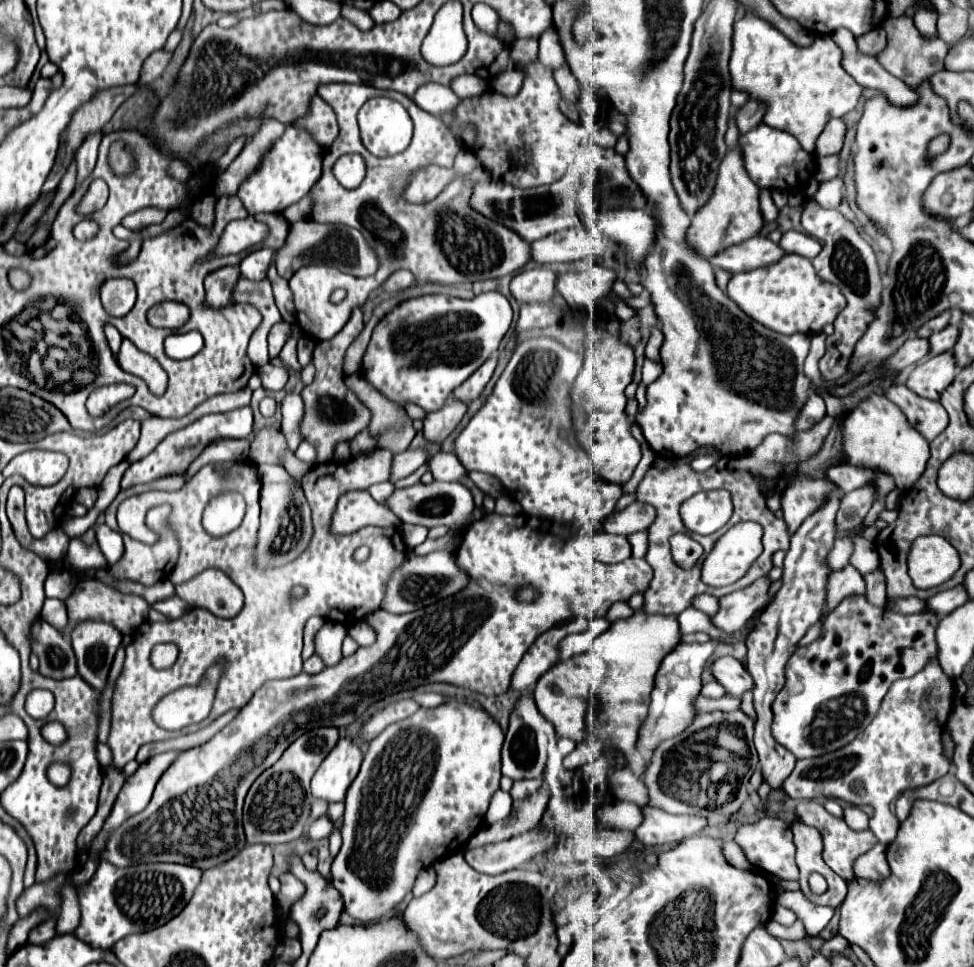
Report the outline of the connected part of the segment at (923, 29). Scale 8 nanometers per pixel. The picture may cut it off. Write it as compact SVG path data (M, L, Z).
M918 8L914 16L914 26L920 30L922 36L926 36L928 40L934 40L938 36L936 18L938 18L936 12L932 12L930 8Z

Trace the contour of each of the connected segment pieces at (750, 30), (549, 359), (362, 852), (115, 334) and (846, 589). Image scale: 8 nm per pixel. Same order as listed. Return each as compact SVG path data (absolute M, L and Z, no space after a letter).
M752 10L734 22L734 48L730 56L732 88L766 104L762 122L792 134L806 152L814 152L814 142L826 122L848 114L862 94L862 86L848 76L840 60L842 50L830 36L818 36L812 46L800 48L770 22L756 18Z
M538 336L524 340L514 348L514 354L494 384L494 392L486 404L472 416L468 426L460 432L456 440L456 456L468 472L488 472L502 480L504 492L516 498L524 514L529 517L548 519L563 523L572 522L573 526L604 520L612 514L616 500L622 496L618 484L602 482L590 464L588 452L580 446L572 432L570 420L570 400L568 390L578 370L582 368L584 356L560 344L550 336Z
M450 700L450 702L446 702L438 708L418 708L414 712L414 716L404 718L396 724L390 724L388 728L384 728L384 732L380 732L380 736L376 736L370 742L368 752L366 752L364 762L362 762L362 768L360 768L358 776L354 778L354 782L350 784L350 788L346 792L346 820L342 824L342 830L340 830L344 844L340 848L340 854L332 862L332 886L342 894L344 910L356 922L372 924L372 922L378 922L382 916L392 914L394 908L400 904L400 900L406 896L406 892L412 890L412 884L414 884L414 880L416 880L416 876L422 868L428 868L436 860L462 850L464 844L468 842L468 838L482 826L484 814L486 814L488 804L490 804L490 798L500 788L498 780L502 776L502 772L500 772L502 742L504 742L504 734L502 734L500 726L492 720L492 716L488 716L488 712L484 712L480 708L474 708L470 704L464 704L460 700Z
M104 324L104 332L106 332L106 338L108 338L108 342L110 342L110 348L112 348L114 356L118 356L118 350L120 350L120 340L122 340L120 332L118 332L112 324Z
M850 564L842 570L832 570L832 576L828 576L828 596L826 596L826 610L832 612L844 598L866 594L866 584L862 574L852 568Z

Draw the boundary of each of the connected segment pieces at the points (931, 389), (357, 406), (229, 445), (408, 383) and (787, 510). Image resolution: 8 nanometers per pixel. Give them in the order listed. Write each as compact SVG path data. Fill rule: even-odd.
M944 352L916 364L916 368L910 372L906 380L906 386L922 398L938 400L940 392L952 382L954 374L956 374L954 356L952 352Z
M354 308L346 326L330 342L316 344L316 350L314 350L316 376L314 376L312 384L302 388L302 392L300 392L300 396L304 400L304 416L300 422L300 436L316 448L316 452L318 452L316 464L330 462L334 456L334 446L338 442L350 440L352 436L356 436L362 428L366 428L370 424L368 408L346 388L344 372L342 372L344 352L352 344L352 340L360 334L362 326L364 326L362 312L360 312L360 308Z
M216 440L216 444L210 444L204 450L204 456L196 458L187 470L187 481L189 481L204 464L210 464L212 460L244 460L250 452L250 440Z
M484 292L472 300L448 294L404 300L384 316L384 322L376 324L360 374L398 406L416 404L428 412L428 406L446 400L454 384L462 384L498 350L510 322L512 308L500 292Z
M796 476L796 480L782 492L780 498L788 530L796 532L804 518L808 518L816 508L820 508L826 502L830 490L834 488L836 484L830 480L810 480Z

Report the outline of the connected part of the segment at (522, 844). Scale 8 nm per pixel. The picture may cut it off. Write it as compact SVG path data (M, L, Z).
M526 832L520 836L514 836L504 842L478 846L464 852L466 862L482 874L500 874L512 868L522 868L522 864L528 864L532 856L538 856L542 850L548 850L556 844L556 838L546 832Z

